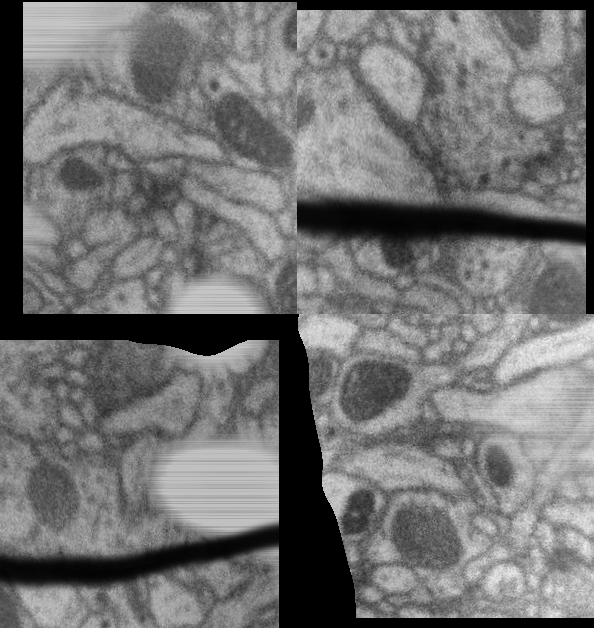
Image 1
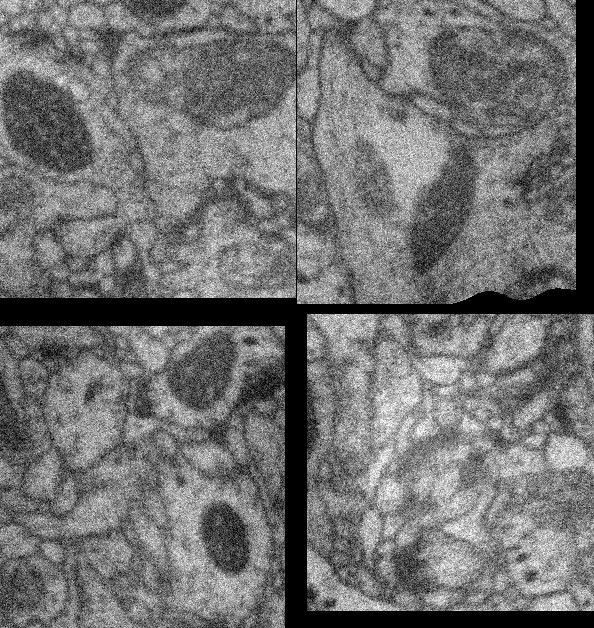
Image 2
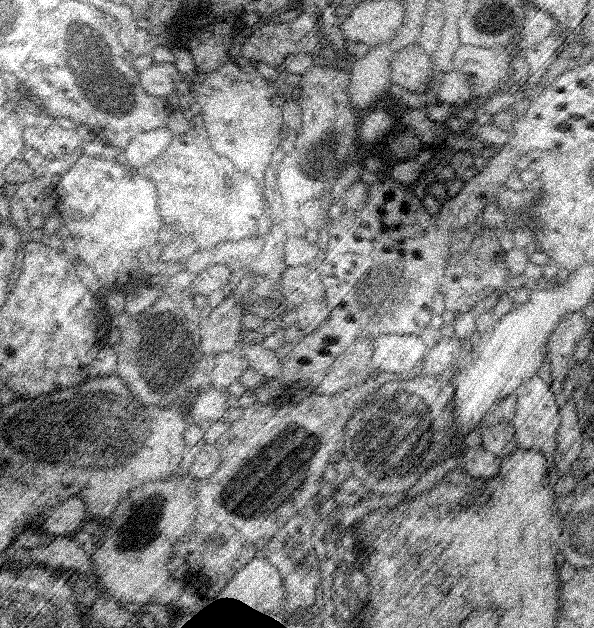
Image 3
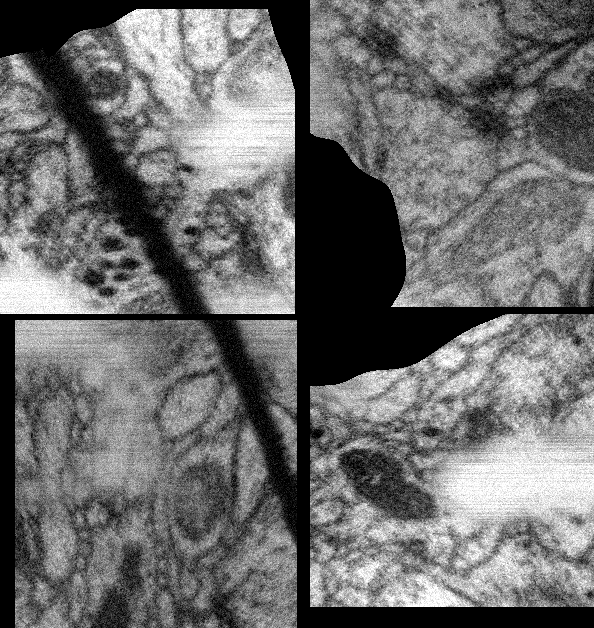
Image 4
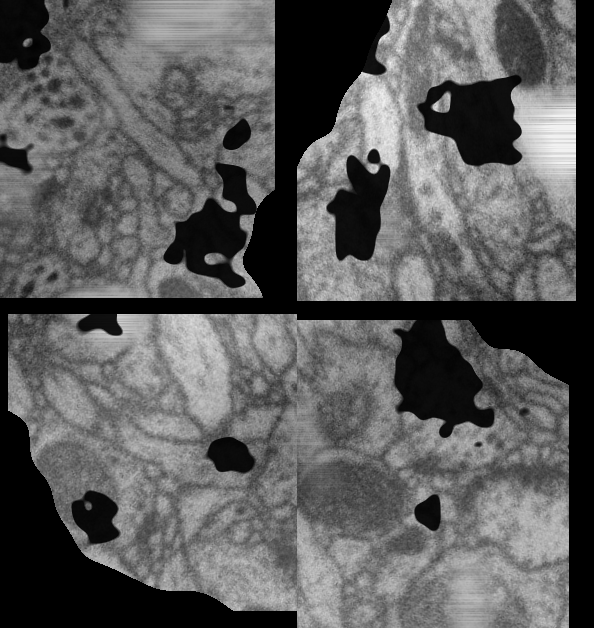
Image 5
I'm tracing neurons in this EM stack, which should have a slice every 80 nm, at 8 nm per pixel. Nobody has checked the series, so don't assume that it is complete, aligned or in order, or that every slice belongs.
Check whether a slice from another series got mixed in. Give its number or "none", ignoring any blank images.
1

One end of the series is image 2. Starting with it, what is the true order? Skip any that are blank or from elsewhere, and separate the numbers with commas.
2, 3, 4, 5

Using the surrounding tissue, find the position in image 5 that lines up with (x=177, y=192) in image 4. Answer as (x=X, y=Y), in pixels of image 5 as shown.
(x=53, y=234)

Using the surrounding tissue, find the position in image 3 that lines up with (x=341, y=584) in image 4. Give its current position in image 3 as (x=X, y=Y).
(x=31, y=146)

